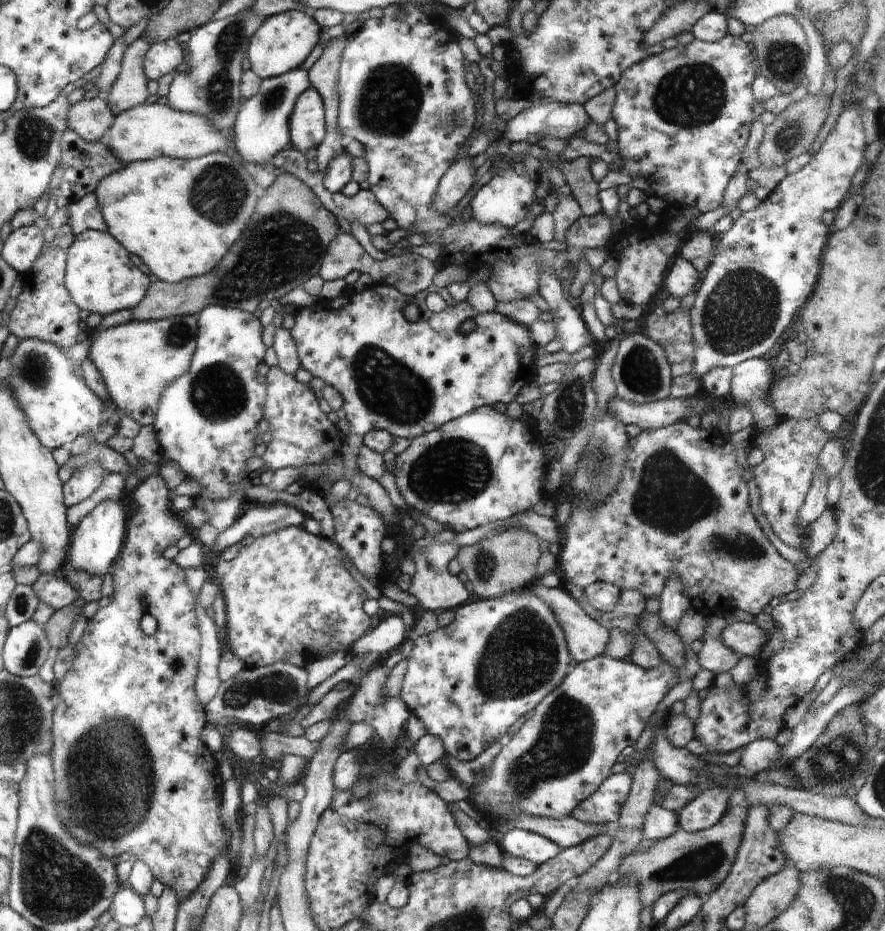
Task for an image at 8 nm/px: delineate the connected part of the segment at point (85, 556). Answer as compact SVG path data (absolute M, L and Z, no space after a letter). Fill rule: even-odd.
M102 500L90 514L87 514L76 525L76 536L72 538L72 558L68 558L68 566L64 566L64 577L70 576L74 570L84 570L88 574L106 575L112 562L118 558L122 542L124 542L124 510L118 502Z

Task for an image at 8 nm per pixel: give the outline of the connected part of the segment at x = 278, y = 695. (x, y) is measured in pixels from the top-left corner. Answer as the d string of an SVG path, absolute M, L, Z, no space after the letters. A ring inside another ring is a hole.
M290 664L264 665L263 667L247 667L234 678L224 680L217 688L214 698L204 707L207 720L218 724L222 718L234 718L238 722L250 726L262 726L284 714L292 714L308 702L308 671L302 666Z

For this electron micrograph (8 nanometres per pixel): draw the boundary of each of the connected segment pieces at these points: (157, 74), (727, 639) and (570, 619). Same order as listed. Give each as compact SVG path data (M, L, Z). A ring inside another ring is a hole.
M176 39L154 42L144 57L144 74L147 80L159 81L162 76L176 69L184 60L183 46Z
M734 622L733 624L723 623L722 642L736 654L752 656L757 658L758 652L769 641L768 634L756 623Z
M535 580L533 584L526 589L531 591L532 594L540 596L540 598L552 608L552 612L556 614L556 620L558 620L558 624L560 624L560 628L562 628L562 632L564 632L568 652L570 652L571 657L580 663L590 660L595 656L604 655L606 644L608 644L608 640L610 640L609 630L604 628L596 619L592 619L586 611L582 609L581 602L574 599L563 585L555 588L546 588L539 581L540 580Z

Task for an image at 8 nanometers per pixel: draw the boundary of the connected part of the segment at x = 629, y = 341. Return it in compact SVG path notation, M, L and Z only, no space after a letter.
M635 332L627 334L618 344L612 378L618 398L632 404L650 404L668 398L673 376L665 350L648 335Z

